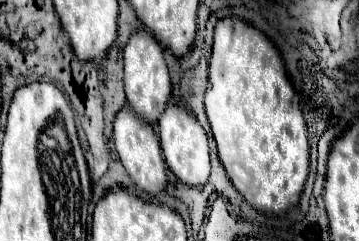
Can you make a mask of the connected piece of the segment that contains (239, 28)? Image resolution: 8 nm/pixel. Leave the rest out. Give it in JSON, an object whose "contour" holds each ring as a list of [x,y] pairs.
{"contour":[[[224,18],[216,24],[204,108],[218,146],[220,162],[244,200],[258,212],[282,212],[288,206],[296,206],[310,164],[310,146],[300,100],[286,76],[284,62],[274,44],[260,30],[238,18]]]}

